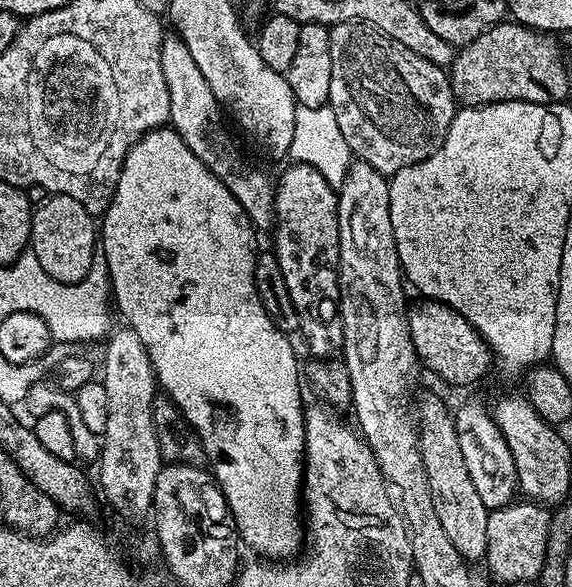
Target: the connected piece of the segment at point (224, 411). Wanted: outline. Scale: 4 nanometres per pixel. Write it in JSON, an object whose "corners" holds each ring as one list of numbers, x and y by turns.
{"corners":[[170,127,161,129,150,129,148,133,143,134,143,138,132,147,125,155,123,160,123,170,119,176,119,182,115,188,115,194,111,200,111,205,107,212,101,217,101,252,107,260,107,276,111,278,111,292,113,294,113,305,116,310,123,312,126,328,132,329,137,335,137,339,141,339,141,343,145,347,145,351,151,360,151,366,155,372,155,379,158,388,174,403,181,411,181,415,193,427,195,434,201,439,203,450,210,462,209,469,213,474,215,481,221,487,221,491,227,500,227,508,231,510,231,518,235,520,235,528,241,538,242,544,252,549,252,554,258,555,263,559,291,559,300,552,301,541,299,545,299,533,301,537,301,490,305,480,305,466,303,464,303,444,305,443,305,427,303,426,303,414,305,412,305,404,303,405,303,397,299,394,299,381,301,385,301,361,295,358,295,349,291,346,292,338,286,333,282,333,273,323,273,319,269,319,269,315,265,311,265,307,261,303,261,299,257,295,257,287,253,283,253,267,255,266,255,258,257,256,257,248,255,249,256,230,253,228,250,219,245,215,245,211,241,207,241,203,237,203,237,199,233,199,233,195,229,191,229,187,225,187,225,183,221,183,217,179,217,175,213,175,213,171,209,171,209,167,205,167,205,163,201,163,201,159,197,159,197,155,193,155,193,151,189,151,189,147,185,147,185,139,181,139,181,135,177,135,177,131]]}

